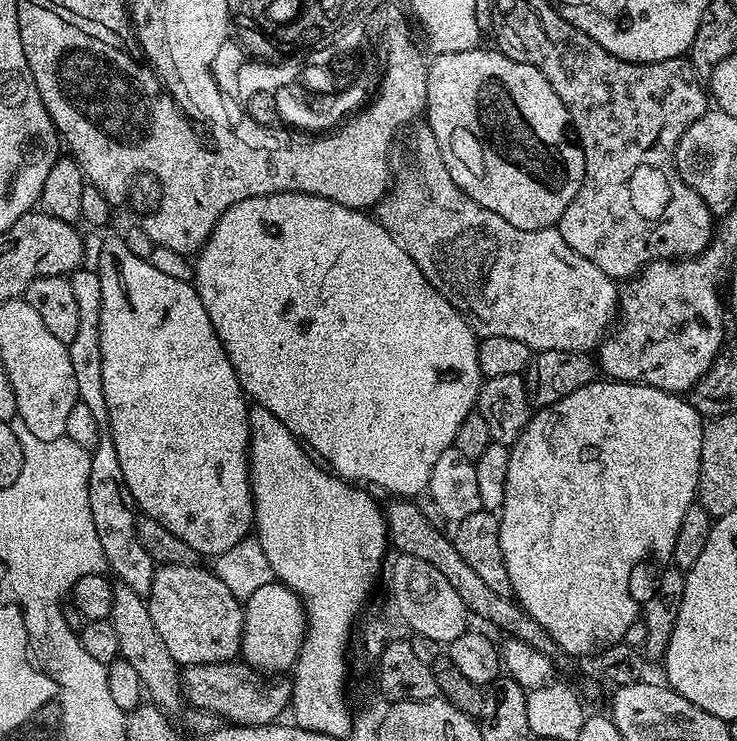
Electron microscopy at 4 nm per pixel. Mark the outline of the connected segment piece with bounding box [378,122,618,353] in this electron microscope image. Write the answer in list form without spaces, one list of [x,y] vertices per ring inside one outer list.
[[[426,122],[413,123],[403,133],[403,136],[398,144],[400,157],[397,160],[395,157],[394,160],[394,183],[391,185],[388,195],[378,205],[378,219],[381,226],[394,238],[394,242],[398,242],[398,246],[402,246],[402,250],[406,250],[406,254],[410,254],[410,258],[414,258],[414,266],[418,266],[418,270],[422,270],[422,274],[426,274],[426,282],[430,282],[430,286],[434,286],[434,290],[438,290],[438,294],[442,294],[442,298],[446,298],[446,302],[450,302],[450,306],[457,308],[468,319],[468,325],[475,330],[477,337],[505,336],[514,338],[518,342],[526,342],[526,346],[536,352],[570,350],[571,352],[591,353],[604,339],[617,315],[617,281],[613,280],[611,276],[607,276],[602,270],[598,270],[598,266],[594,266],[594,262],[582,258],[582,254],[578,254],[573,248],[566,246],[562,234],[555,227],[542,230],[518,230],[518,226],[510,226],[510,222],[506,222],[506,218],[498,218],[498,214],[494,214],[494,210],[486,210],[486,206],[478,206],[478,202],[474,202],[474,198],[466,195],[454,182],[454,178],[450,178],[450,170],[442,158],[442,150],[438,150],[438,138],[434,138],[434,130],[430,130],[430,126]]]

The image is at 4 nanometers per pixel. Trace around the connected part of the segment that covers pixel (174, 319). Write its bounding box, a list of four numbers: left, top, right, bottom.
[98,235,254,558]

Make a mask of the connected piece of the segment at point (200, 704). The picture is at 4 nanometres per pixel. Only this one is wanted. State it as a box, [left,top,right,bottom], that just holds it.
[178,659,292,725]

